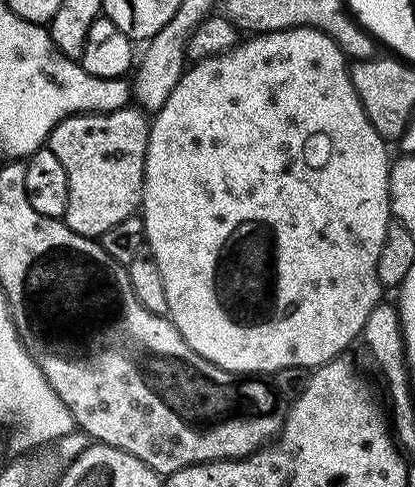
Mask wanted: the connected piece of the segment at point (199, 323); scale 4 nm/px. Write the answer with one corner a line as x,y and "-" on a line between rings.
288,27
285,31
266,31
253,34
237,43
236,48
209,59
193,62
184,72
184,76
174,85
170,97
166,97
166,105
155,112
148,129
148,148
144,158
144,201
142,204
142,218
146,225
146,247
150,257
158,265
158,273
162,273
162,285
166,289
168,315
173,325
182,333
186,345
194,349
206,361
218,365
222,369
233,373
275,373
278,369
287,367
306,367
315,369
329,363
330,360
343,356
344,351
352,342
361,338
366,321
370,313
382,301
382,288
378,281
378,253
382,253
382,241
386,241
386,229
392,219
392,204
388,201
388,173
390,158
388,159
389,144
370,125
370,117
366,117
366,109
362,109
362,101
358,101
358,93
352,84
350,60
341,51
340,46
326,33
313,27

